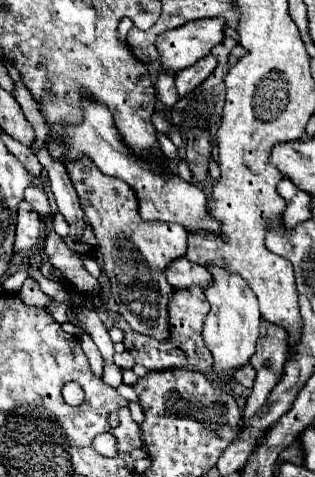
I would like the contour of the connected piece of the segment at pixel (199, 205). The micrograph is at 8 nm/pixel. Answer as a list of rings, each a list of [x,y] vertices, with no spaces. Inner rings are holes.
[[[87,96],[83,100],[83,104],[85,104],[83,106],[83,110],[85,110],[83,124],[51,126],[47,146],[55,158],[65,160],[65,158],[79,158],[81,154],[85,154],[97,164],[97,168],[103,174],[125,180],[135,190],[135,194],[139,198],[139,212],[141,212],[141,216],[145,216],[145,220],[179,222],[187,230],[217,230],[217,222],[213,222],[213,218],[209,218],[209,212],[207,212],[207,196],[197,186],[193,186],[177,176],[163,176],[163,174],[155,174],[155,172],[147,170],[145,162],[137,160],[123,144],[123,140],[113,124],[111,112],[105,106],[89,100]]]

